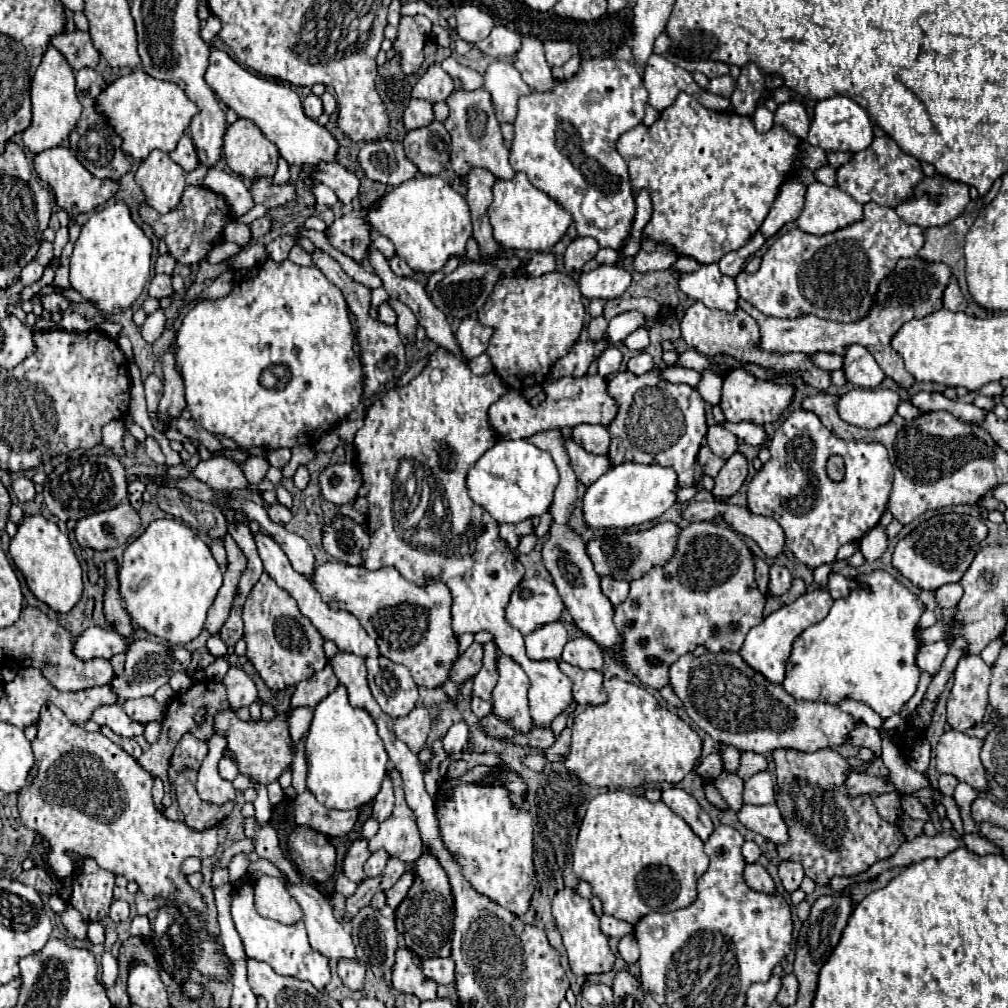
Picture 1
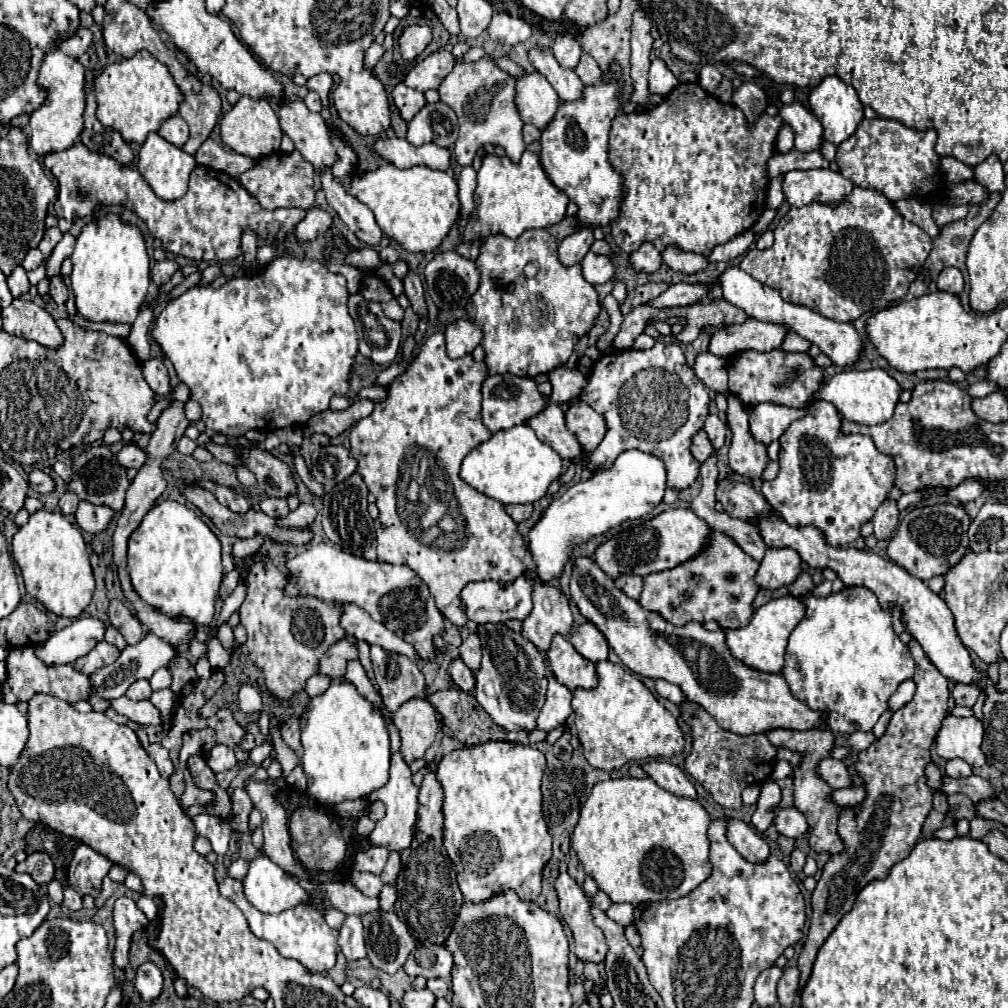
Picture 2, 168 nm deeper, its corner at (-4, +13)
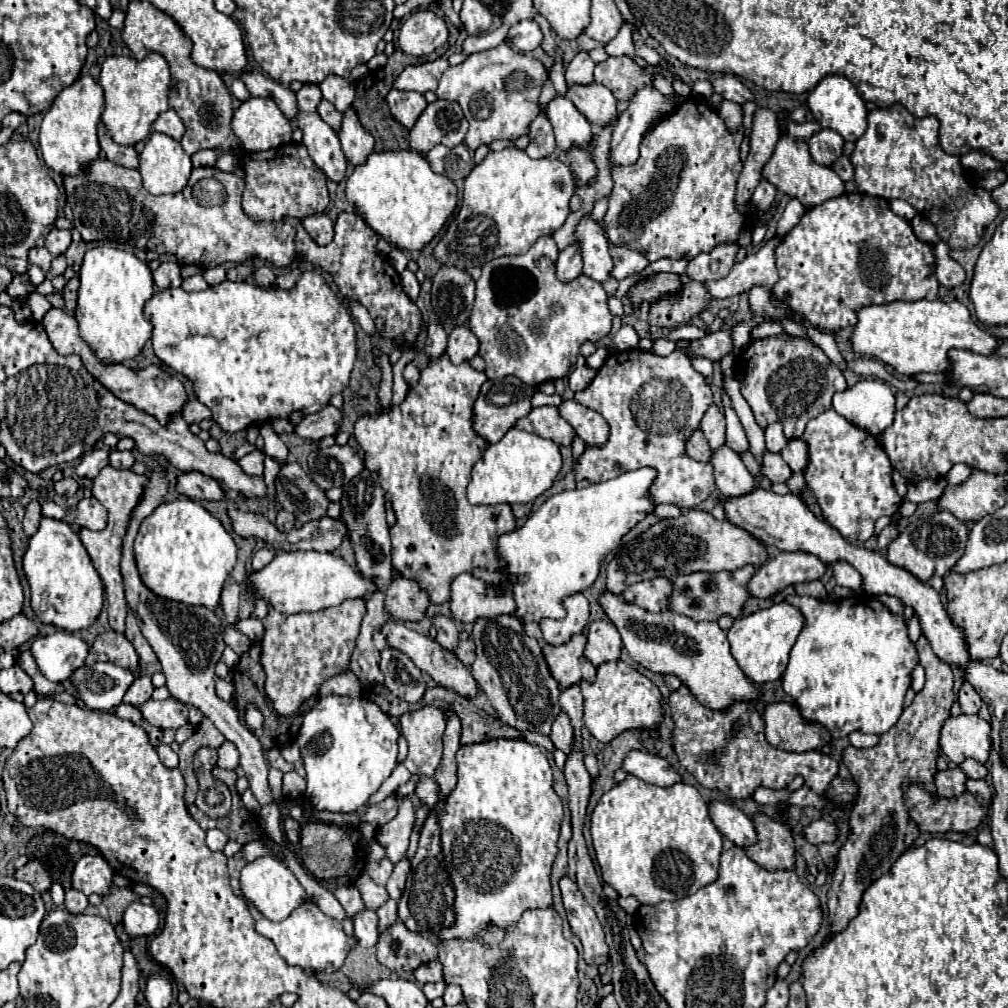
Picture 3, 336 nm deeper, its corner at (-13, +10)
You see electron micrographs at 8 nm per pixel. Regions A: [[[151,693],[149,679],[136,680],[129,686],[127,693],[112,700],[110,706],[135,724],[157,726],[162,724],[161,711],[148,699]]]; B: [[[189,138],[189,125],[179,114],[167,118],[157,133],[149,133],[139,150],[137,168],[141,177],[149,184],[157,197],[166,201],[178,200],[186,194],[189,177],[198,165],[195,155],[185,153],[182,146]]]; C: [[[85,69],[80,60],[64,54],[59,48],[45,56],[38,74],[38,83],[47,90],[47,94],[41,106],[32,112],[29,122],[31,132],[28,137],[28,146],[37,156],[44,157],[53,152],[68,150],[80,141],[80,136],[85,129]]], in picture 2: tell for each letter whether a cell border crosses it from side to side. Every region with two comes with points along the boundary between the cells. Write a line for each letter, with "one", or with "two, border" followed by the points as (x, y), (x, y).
A: two, border (123, 695), (134, 700), (148, 699)
B: two, border (156, 133), (169, 141), (181, 148)
C: one

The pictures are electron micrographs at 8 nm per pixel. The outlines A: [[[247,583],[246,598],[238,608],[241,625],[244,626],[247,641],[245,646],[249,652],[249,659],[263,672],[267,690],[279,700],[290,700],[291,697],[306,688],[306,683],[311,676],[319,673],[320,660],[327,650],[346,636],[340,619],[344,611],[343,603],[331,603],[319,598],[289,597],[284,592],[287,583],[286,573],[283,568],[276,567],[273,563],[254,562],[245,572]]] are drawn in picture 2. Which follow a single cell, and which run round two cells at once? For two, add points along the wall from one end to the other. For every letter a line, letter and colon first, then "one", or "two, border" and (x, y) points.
A: one

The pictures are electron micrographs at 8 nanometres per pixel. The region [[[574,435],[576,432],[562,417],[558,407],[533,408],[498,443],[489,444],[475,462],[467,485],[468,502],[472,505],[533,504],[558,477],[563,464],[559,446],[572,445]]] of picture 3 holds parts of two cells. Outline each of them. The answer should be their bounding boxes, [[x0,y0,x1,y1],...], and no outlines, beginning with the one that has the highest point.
[[515,406,576,446],[467,426,562,505]]

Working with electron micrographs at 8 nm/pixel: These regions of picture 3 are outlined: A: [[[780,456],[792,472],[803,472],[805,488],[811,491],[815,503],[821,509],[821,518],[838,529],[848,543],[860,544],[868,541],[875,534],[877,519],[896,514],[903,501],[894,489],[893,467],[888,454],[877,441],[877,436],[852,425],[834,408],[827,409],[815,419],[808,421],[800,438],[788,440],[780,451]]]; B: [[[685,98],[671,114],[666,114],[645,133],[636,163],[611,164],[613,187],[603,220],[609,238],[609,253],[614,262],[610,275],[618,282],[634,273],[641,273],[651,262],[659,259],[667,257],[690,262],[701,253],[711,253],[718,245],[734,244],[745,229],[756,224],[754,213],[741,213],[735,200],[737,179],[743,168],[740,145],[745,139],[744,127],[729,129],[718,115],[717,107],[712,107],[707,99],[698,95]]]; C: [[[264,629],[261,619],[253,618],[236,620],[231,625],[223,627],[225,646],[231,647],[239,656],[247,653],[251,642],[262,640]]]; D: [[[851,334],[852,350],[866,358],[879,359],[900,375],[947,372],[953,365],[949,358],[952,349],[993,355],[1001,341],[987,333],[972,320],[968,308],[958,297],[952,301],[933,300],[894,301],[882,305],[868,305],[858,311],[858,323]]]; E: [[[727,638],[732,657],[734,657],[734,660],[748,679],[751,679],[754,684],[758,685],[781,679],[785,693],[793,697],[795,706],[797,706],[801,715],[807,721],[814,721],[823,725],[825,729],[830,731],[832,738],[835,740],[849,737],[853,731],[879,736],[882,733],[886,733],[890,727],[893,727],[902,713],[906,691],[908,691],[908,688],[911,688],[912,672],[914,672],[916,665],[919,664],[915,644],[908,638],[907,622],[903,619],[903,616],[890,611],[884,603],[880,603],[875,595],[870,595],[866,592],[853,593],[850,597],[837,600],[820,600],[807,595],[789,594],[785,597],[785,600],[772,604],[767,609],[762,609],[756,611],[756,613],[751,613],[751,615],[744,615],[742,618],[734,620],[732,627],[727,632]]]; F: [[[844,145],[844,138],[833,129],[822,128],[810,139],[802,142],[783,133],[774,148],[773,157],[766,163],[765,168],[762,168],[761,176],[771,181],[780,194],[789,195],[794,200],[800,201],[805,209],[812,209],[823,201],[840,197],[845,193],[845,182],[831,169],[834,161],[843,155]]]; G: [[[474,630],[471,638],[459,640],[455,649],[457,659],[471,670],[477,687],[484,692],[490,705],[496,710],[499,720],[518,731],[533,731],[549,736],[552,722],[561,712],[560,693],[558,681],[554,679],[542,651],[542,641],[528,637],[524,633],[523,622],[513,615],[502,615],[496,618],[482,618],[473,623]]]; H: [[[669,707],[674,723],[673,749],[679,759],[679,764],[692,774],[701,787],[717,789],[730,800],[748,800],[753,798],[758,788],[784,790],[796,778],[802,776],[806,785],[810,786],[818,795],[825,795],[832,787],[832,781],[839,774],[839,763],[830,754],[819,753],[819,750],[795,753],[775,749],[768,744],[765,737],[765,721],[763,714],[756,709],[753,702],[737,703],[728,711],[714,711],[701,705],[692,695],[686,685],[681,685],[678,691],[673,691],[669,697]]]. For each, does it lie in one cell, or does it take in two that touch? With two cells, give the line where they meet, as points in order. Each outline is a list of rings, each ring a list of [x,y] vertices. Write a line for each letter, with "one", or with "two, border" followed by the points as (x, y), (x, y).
A: two, border (798, 439), (806, 445), (806, 463), (802, 469), (803, 471)
B: two, border (609, 244), (623, 244), (640, 252), (650, 262)
C: two, border (230, 626), (243, 632), (250, 642)
D: one
E: two, border (785, 599), (799, 610), (803, 616), (803, 626), (789, 650), (787, 665), (781, 678)
F: two, border (805, 141), (809, 155), (819, 164), (830, 167)
G: two, border (471, 637), (475, 644), (475, 658), (470, 668)
H: one

